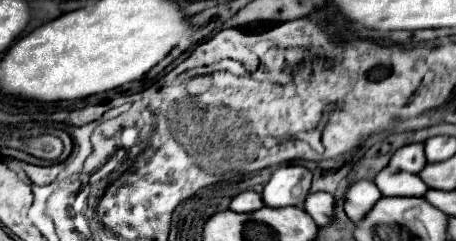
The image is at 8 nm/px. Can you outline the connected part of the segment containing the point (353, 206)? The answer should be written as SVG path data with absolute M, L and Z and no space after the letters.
M357 180L355 184L349 186L349 190L345 194L343 210L349 220L359 222L375 206L375 202L379 198L381 198L379 188L371 180Z

